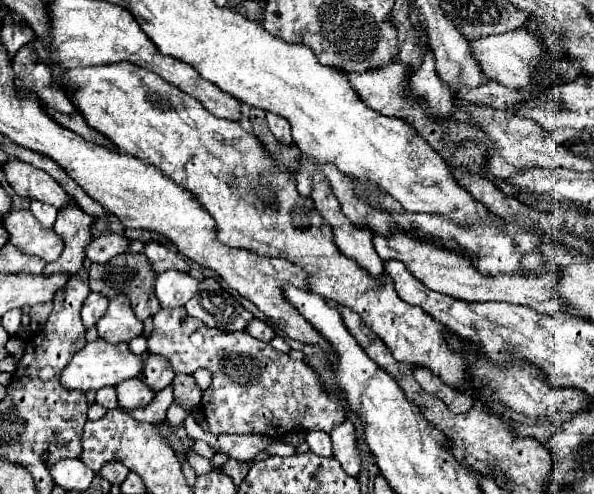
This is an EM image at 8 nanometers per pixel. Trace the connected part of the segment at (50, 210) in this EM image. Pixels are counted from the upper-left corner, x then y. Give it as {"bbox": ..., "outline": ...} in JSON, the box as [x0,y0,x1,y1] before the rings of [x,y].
{"bbox":[30,200,58,228],"outline":[[[32,200],[32,206],[30,206],[30,212],[36,216],[36,220],[42,222],[44,228],[52,228],[54,226],[54,220],[56,220],[56,214],[58,210],[50,204],[44,204],[40,200]]]}

